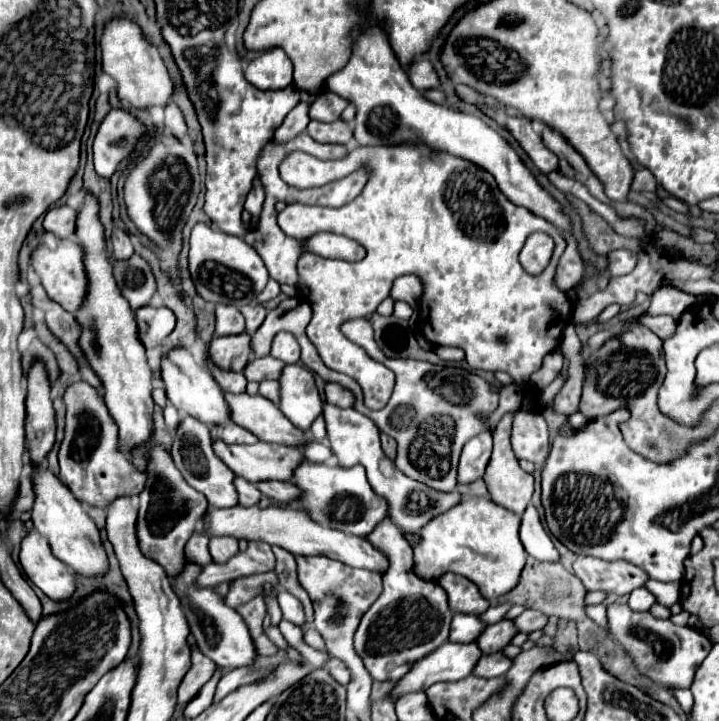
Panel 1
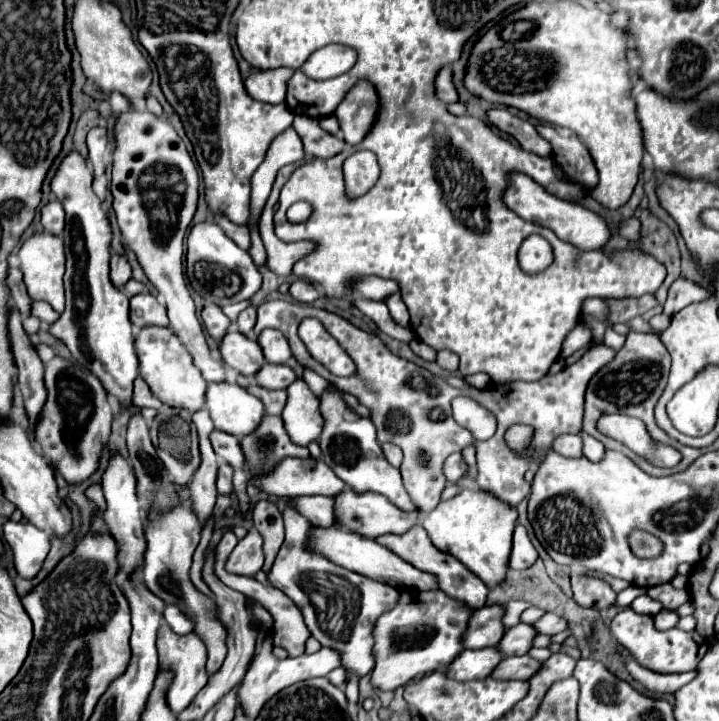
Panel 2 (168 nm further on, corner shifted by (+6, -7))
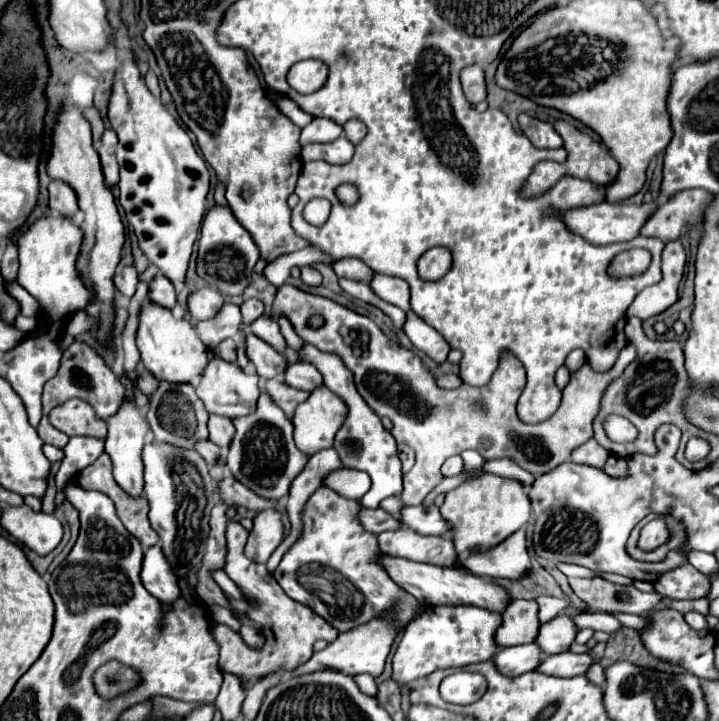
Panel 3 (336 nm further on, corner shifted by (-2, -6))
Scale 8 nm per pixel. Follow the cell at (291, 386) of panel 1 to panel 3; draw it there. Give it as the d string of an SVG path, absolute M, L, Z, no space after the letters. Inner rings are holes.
M326 386L316 388L310 398L296 408L292 418L294 442L306 454L312 456L324 448L332 448L334 436L344 424L348 406Z

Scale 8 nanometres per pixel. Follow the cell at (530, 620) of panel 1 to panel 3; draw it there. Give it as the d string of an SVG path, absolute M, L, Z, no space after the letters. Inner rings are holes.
M584 612L578 618L574 618L578 628L592 628L592 630L602 630L602 632L618 632L622 628L620 620L612 614L604 612Z

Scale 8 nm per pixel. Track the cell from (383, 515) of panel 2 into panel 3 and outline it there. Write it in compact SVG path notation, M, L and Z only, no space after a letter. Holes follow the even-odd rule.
M406 506L398 518L418 534L434 534L434 536L450 534L450 524L440 516L438 506L430 506L430 508Z

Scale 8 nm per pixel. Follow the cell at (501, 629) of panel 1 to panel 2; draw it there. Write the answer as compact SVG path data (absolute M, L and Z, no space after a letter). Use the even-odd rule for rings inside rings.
M514 625L504 631L504 637L500 639L498 651L502 657L512 657L512 655L526 655L526 651L532 647L532 639L536 637L536 631L532 625Z

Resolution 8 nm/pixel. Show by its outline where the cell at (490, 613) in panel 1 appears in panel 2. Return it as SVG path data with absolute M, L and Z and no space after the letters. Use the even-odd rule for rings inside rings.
M508 601L508 603L504 603L504 627L508 629L512 625L518 625L520 623L518 621L520 613L528 607L530 607L530 603L526 603L526 601Z

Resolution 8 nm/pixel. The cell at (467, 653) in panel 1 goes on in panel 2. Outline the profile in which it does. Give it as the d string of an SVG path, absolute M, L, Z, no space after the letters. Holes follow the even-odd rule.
M486 647L486 649L464 649L452 663L448 663L442 673L448 679L456 681L470 681L470 679L486 679L492 669L500 663L502 655L498 653L496 647Z

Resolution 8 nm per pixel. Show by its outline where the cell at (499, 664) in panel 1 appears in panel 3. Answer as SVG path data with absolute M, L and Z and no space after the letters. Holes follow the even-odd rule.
M562 652L562 654L546 656L540 662L538 672L550 674L550 676L560 676L560 678L572 678L572 676L584 676L592 664L594 664L594 660L588 654Z

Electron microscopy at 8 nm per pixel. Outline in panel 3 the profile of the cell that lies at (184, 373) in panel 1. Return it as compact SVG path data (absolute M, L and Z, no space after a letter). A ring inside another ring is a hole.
M146 302L140 308L136 346L140 350L144 368L148 368L158 380L196 384L200 372L208 362L208 348L198 338L194 326L186 318L174 318L168 308L156 306L154 302Z

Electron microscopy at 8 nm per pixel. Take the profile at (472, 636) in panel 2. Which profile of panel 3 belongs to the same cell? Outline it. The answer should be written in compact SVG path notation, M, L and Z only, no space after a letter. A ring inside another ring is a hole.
M512 600L502 618L504 622L496 632L496 642L500 646L520 646L536 640L540 620L534 600Z

